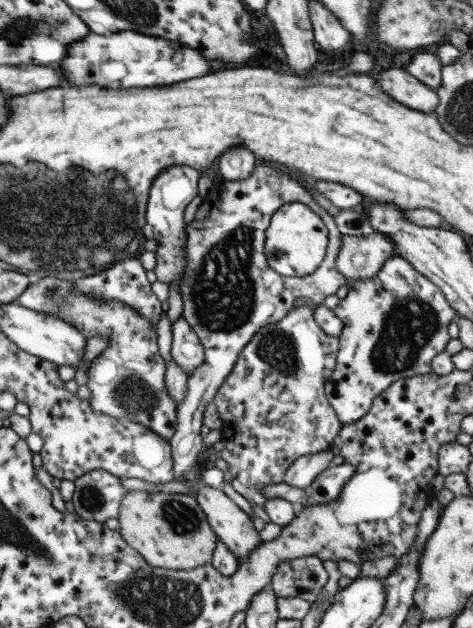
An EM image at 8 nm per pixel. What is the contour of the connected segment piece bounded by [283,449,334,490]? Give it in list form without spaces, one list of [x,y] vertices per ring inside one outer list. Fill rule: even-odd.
[[[328,449],[298,458],[288,469],[283,477],[283,483],[292,487],[307,490],[312,485],[318,474],[332,466],[334,454]]]

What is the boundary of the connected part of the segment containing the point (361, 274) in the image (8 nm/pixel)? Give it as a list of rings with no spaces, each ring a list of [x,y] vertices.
[[[374,231],[368,236],[342,235],[336,264],[338,272],[347,279],[368,280],[374,278],[393,255],[393,243],[386,234]]]

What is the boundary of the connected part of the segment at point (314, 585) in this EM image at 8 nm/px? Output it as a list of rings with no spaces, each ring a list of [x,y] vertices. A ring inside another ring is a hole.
[[[316,555],[280,561],[270,583],[275,596],[302,598],[314,603],[329,579],[322,562]]]

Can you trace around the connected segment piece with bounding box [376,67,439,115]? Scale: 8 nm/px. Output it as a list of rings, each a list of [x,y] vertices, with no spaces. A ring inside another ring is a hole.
[[[386,68],[377,75],[376,83],[393,100],[420,113],[436,114],[439,97],[436,89],[422,84],[406,69]]]

